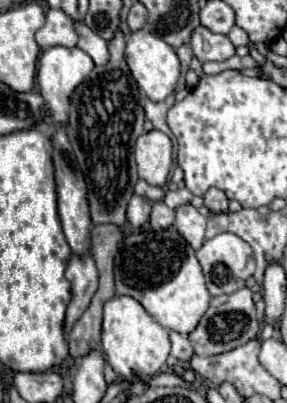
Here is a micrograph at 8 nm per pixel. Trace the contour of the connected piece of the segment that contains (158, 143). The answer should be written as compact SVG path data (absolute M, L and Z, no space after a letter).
M144 132L136 142L138 176L152 186L164 186L172 168L172 140L160 132Z

